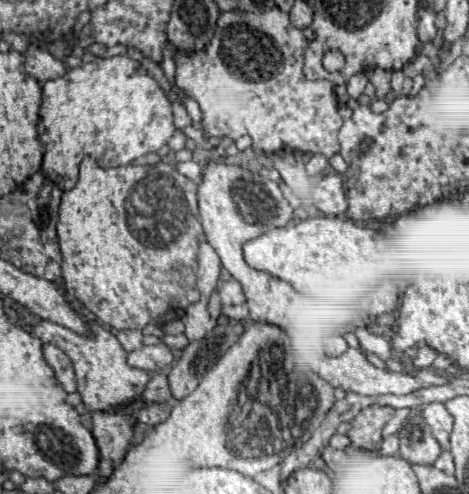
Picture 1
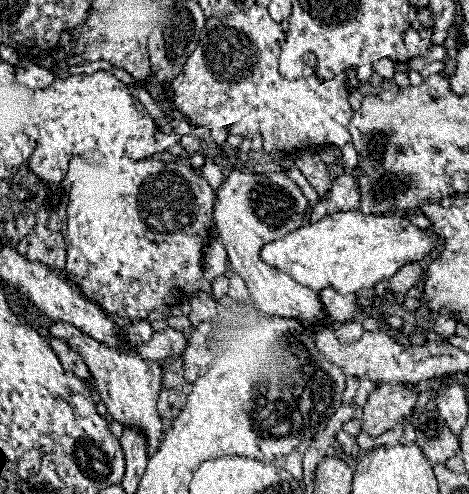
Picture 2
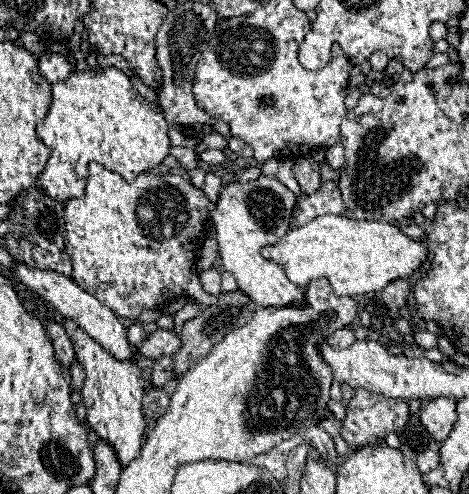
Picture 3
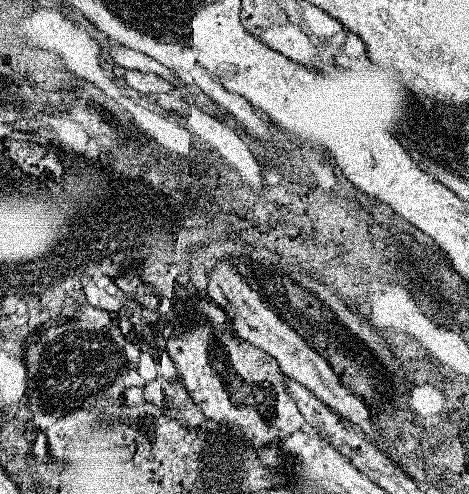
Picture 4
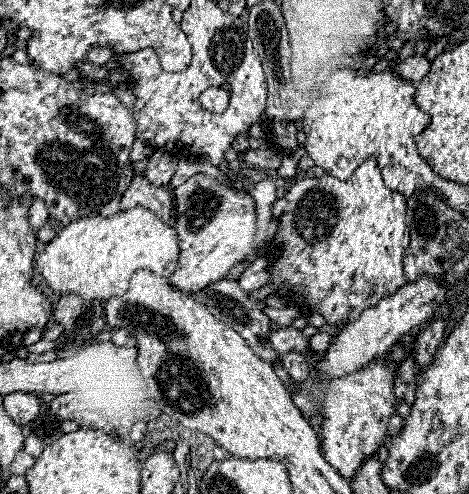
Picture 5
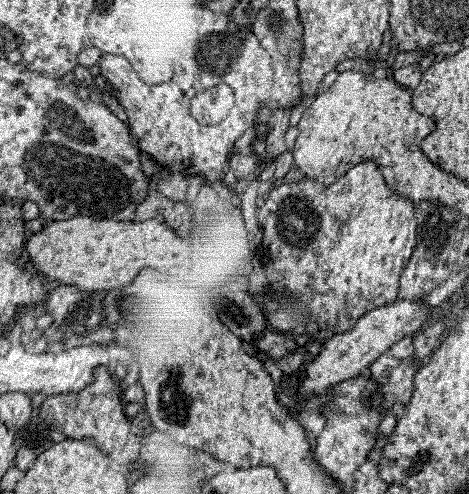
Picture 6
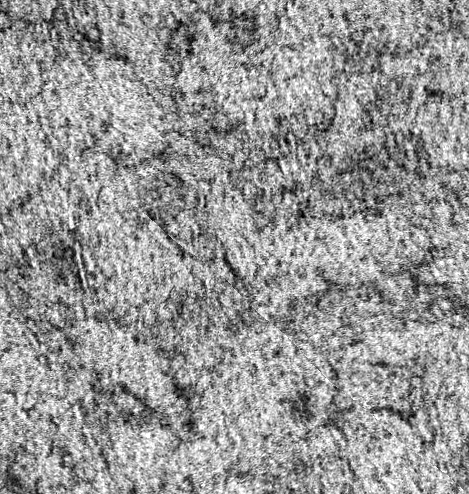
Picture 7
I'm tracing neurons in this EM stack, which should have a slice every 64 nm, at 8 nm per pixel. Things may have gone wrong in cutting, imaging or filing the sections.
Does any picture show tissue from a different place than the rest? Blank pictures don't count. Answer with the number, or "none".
4

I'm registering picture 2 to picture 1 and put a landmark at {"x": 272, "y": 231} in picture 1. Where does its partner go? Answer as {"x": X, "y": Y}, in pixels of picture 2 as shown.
{"x": 288, "y": 230}

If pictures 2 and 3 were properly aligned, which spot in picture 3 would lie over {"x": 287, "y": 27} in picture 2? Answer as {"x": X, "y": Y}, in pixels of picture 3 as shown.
{"x": 312, "y": 17}

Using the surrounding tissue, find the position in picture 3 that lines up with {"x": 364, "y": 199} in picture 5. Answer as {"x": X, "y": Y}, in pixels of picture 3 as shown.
{"x": 109, "y": 205}

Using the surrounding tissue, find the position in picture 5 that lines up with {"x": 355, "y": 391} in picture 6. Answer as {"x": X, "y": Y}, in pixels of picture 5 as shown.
{"x": 360, "y": 390}

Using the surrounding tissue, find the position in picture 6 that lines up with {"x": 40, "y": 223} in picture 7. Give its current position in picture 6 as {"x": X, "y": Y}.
{"x": 449, "y": 197}

